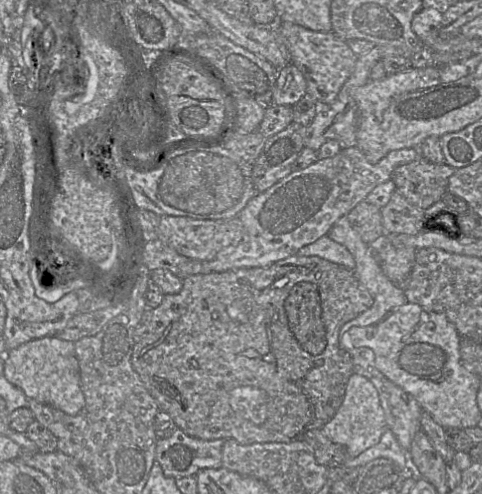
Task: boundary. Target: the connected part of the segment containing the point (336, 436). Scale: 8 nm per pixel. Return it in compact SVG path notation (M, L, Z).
M353 373L347 381L341 405L333 418L321 428L321 431L332 442L343 446L348 458L354 458L376 445L386 429L385 414L377 389L369 379Z

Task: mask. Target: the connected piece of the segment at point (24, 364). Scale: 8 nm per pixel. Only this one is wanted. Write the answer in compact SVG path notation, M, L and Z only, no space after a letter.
M46 336L9 350L4 356L4 376L21 389L28 400L50 405L68 415L77 415L85 406L74 342Z

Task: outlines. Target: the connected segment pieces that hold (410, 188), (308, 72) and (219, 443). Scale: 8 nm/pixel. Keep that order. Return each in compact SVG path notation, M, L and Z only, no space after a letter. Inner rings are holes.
M423 158L398 166L392 180L396 191L407 201L423 210L442 200L448 179L458 168L446 163L436 164Z
M278 21L276 25L289 51L290 62L302 72L306 79L307 93L319 103L333 102L352 74L358 60L358 56L351 50L348 42L338 37L333 31L313 31L290 22Z
M177 428L170 437L158 439L155 460L168 477L196 476L202 469L222 467L223 444L223 439L194 438Z

